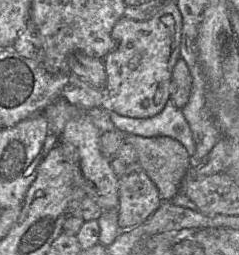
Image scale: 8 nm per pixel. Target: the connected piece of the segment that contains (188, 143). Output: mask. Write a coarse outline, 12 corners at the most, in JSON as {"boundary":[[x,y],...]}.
{"boundary":[[171,98],[151,117],[109,109],[117,130],[142,137],[168,136],[191,157],[196,151],[182,109]]}

